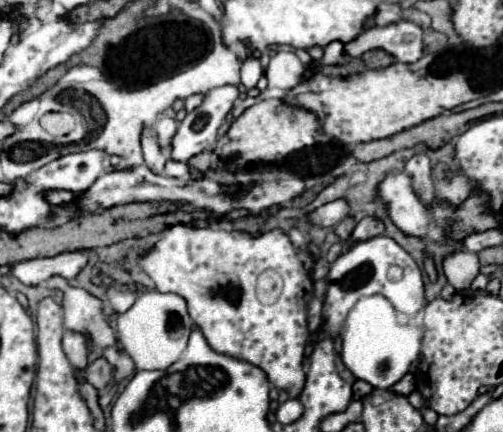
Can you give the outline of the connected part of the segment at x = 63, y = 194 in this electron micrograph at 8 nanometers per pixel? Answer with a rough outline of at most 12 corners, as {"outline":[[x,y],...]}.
{"outline":[[46,191],[44,197],[52,207],[72,203],[70,191]]}

